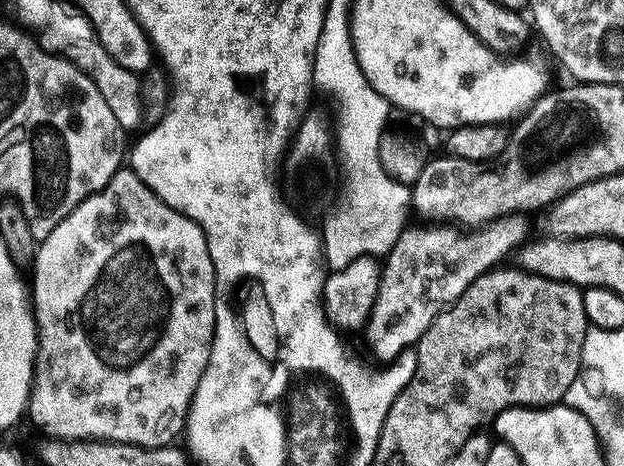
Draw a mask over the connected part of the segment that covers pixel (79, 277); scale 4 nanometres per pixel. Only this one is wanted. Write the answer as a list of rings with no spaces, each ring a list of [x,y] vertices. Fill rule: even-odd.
[[[120,167],[109,178],[100,192],[86,196],[70,214],[45,239],[38,241],[33,257],[35,281],[30,281],[29,296],[33,301],[35,326],[39,333],[39,348],[35,351],[35,379],[31,381],[31,399],[27,402],[26,415],[47,438],[58,440],[112,440],[136,444],[146,448],[165,448],[180,439],[187,427],[187,411],[195,396],[209,362],[211,343],[215,337],[215,267],[209,258],[205,234],[197,222],[173,210],[130,167]]]

